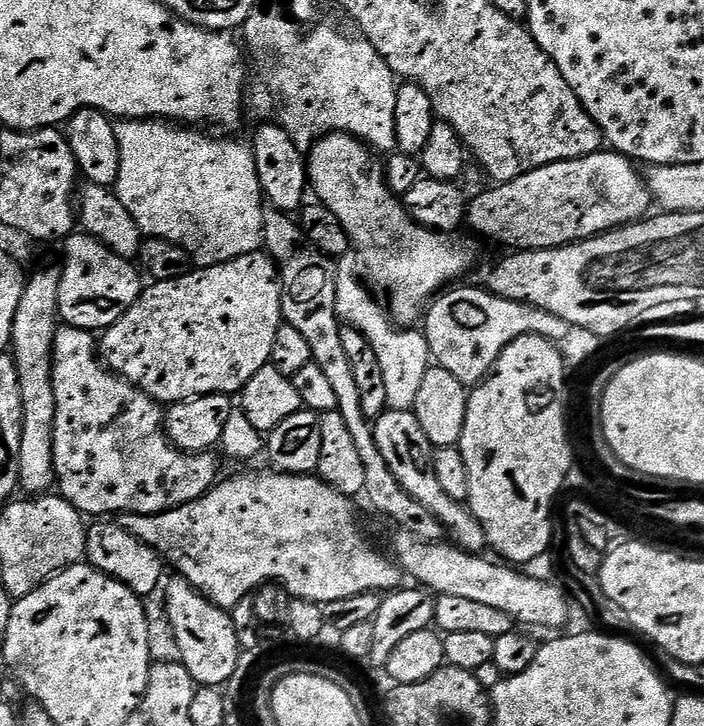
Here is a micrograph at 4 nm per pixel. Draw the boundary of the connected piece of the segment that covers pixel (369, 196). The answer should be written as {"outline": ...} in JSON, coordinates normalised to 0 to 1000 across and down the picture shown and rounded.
{"outline":[[[467,182],[436,211],[438,252],[442,263],[449,263],[447,274],[486,306],[496,337],[517,357],[524,383],[551,402],[548,424],[558,442],[585,449],[604,434],[615,409],[648,388],[641,386],[678,368],[676,342],[653,322],[616,320],[587,309],[572,280],[551,260],[547,227],[538,219],[516,193],[491,182]]]}

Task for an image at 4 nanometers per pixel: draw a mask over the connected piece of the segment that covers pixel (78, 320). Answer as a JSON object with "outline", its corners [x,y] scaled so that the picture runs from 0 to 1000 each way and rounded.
{"outline":[[[104,322],[89,332],[91,369],[84,371],[85,441],[98,452],[121,452],[128,459],[168,444],[206,399],[207,386],[186,357],[169,353],[158,342],[124,322]]]}

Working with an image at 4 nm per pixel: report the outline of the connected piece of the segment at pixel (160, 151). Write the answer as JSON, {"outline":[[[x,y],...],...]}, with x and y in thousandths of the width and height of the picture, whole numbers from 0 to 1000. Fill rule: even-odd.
{"outline":[[[232,163],[226,165],[165,165],[162,169],[162,190],[168,190],[168,212],[170,227],[168,229],[168,251],[162,260],[165,270],[185,289],[185,300],[199,313],[206,326],[222,326],[237,335],[257,342],[270,354],[274,365],[284,369],[297,369],[315,361],[327,361],[332,355],[344,355],[344,350],[368,347],[375,342],[375,293],[378,277],[375,263],[369,260],[366,251],[366,229],[361,223],[361,212],[351,197],[341,193],[317,193],[313,187],[294,187],[294,180],[274,179],[267,174],[251,174]]]}

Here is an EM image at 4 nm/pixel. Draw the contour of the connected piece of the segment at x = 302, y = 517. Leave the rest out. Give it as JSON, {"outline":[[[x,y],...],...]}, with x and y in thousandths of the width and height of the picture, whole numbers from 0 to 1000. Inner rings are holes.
{"outline":[[[379,647],[381,650],[358,650],[354,656],[335,656],[331,661],[314,660],[305,672],[287,686],[281,686],[268,694],[260,694],[251,700],[244,700],[240,705],[226,705],[217,711],[197,711],[189,705],[172,709],[168,720],[176,726],[180,733],[190,736],[207,752],[213,752],[230,767],[240,778],[251,782],[254,792],[260,798],[273,803],[280,815],[300,826],[301,831],[320,840],[337,837],[344,829],[344,824],[359,820],[371,807],[382,802],[391,802],[393,806],[409,809],[408,820],[422,826],[439,826],[447,832],[459,835],[463,829],[480,829],[480,824],[503,824],[503,818],[520,818],[531,815],[536,818],[550,818],[570,809],[571,784],[561,770],[550,759],[538,760],[531,751],[523,745],[523,738],[517,734],[517,727],[511,723],[511,716],[506,712],[506,700],[496,685],[489,683],[480,675],[470,672],[466,665],[447,653],[433,653],[418,656],[412,650],[399,650],[396,647]]]}

